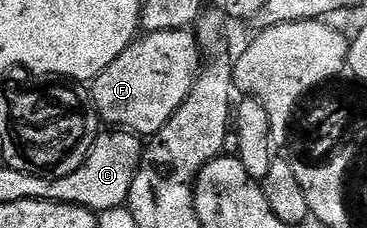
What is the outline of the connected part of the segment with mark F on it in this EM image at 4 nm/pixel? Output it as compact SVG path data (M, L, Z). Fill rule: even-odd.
M190 30L143 33L135 42L128 45L125 53L121 53L121 57L113 61L113 65L109 65L109 69L102 71L93 80L89 87L91 100L94 101L100 120L104 124L115 129L133 131L140 137L150 137L157 134L171 120L177 109L181 109L185 97L189 97L193 89L200 70L199 40Z

